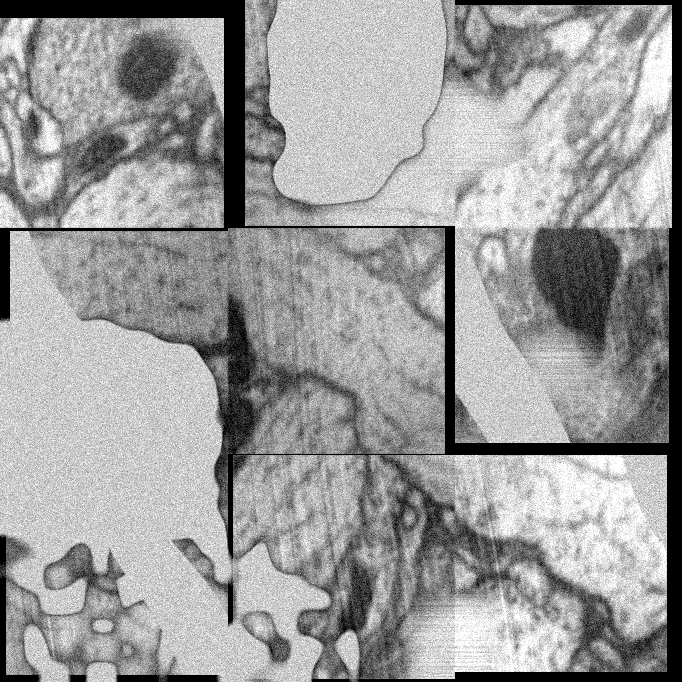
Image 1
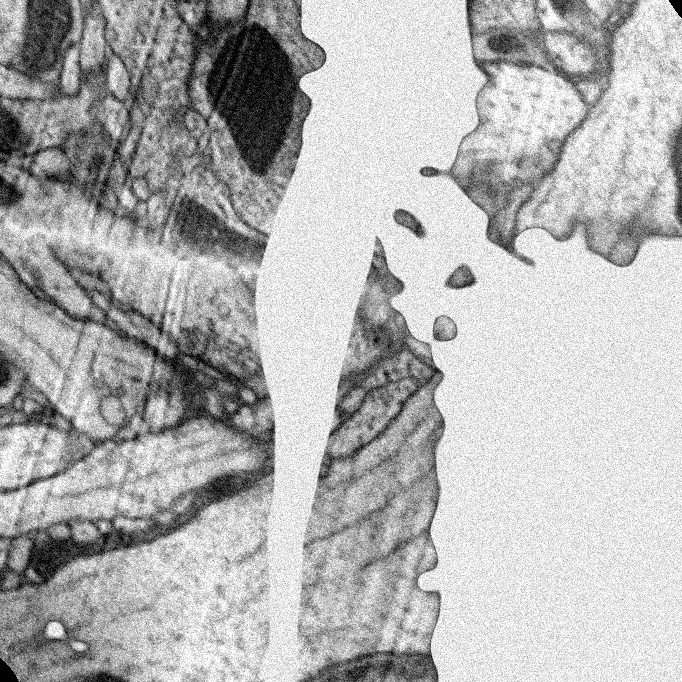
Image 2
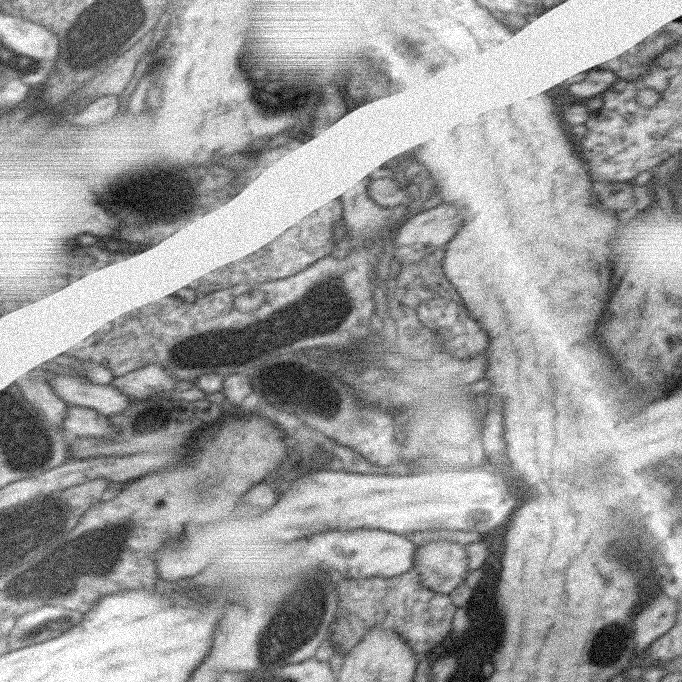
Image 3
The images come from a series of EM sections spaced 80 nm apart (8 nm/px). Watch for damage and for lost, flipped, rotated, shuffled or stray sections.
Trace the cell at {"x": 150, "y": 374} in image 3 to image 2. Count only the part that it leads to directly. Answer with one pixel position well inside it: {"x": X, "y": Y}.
{"x": 117, "y": 121}

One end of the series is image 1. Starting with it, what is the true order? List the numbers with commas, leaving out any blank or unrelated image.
1, 2, 3

